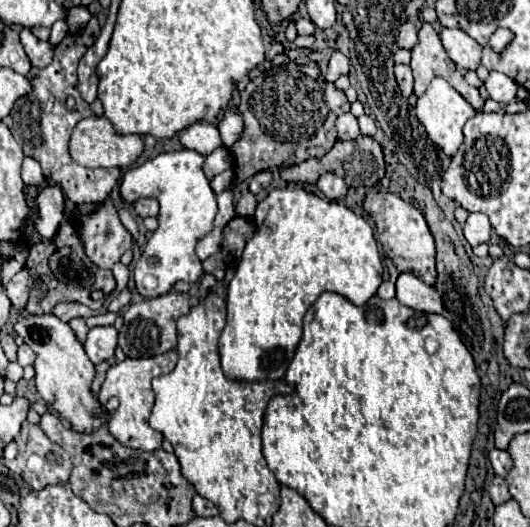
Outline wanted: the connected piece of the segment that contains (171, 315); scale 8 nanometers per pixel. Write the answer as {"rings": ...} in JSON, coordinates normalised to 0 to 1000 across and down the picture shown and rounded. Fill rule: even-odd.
{"rings":[[[319,552],[311,560],[300,560],[292,567],[274,567],[266,575],[247,575],[247,583],[232,594],[232,620],[225,624],[225,658],[240,677],[262,681],[262,677],[292,677],[308,674],[334,658],[334,632],[330,632],[330,609],[357,594],[360,579],[357,571],[334,556]]]}

